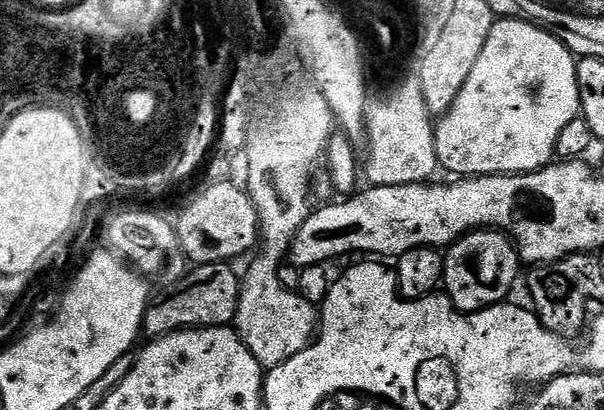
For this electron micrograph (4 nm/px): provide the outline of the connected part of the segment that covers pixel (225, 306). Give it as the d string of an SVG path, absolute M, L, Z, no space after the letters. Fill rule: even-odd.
M227 263L200 265L197 272L203 277L211 277L200 285L191 285L180 291L176 297L167 297L164 301L148 304L143 320L143 333L148 338L164 337L166 333L175 333L178 329L212 329L218 325L230 326L239 310L239 291L241 277L231 270Z

